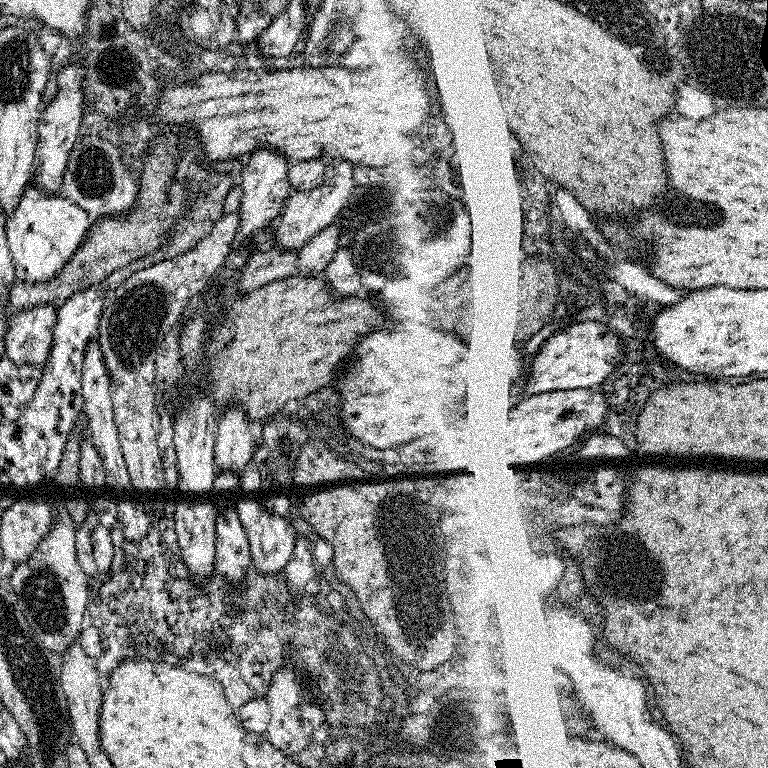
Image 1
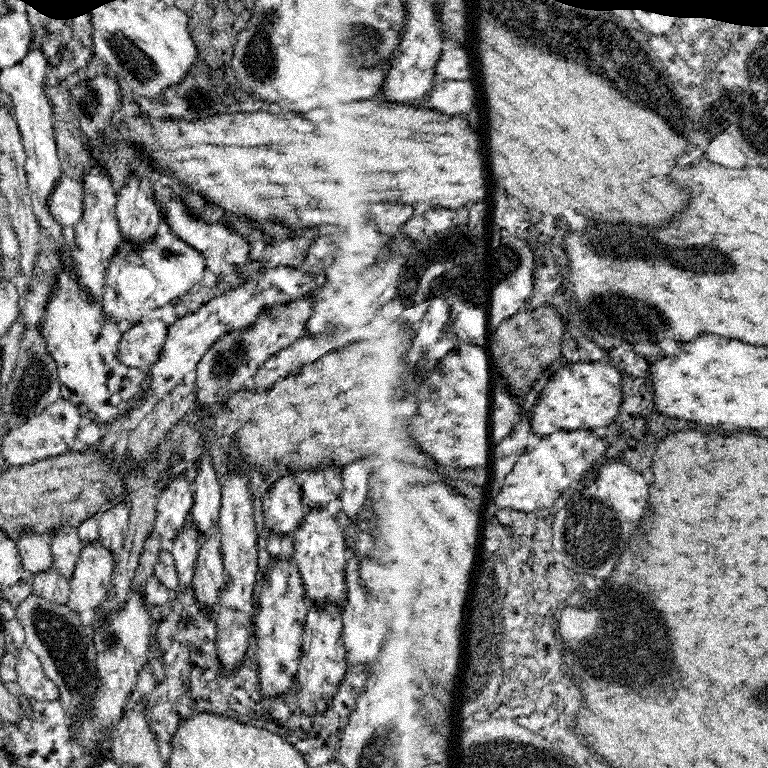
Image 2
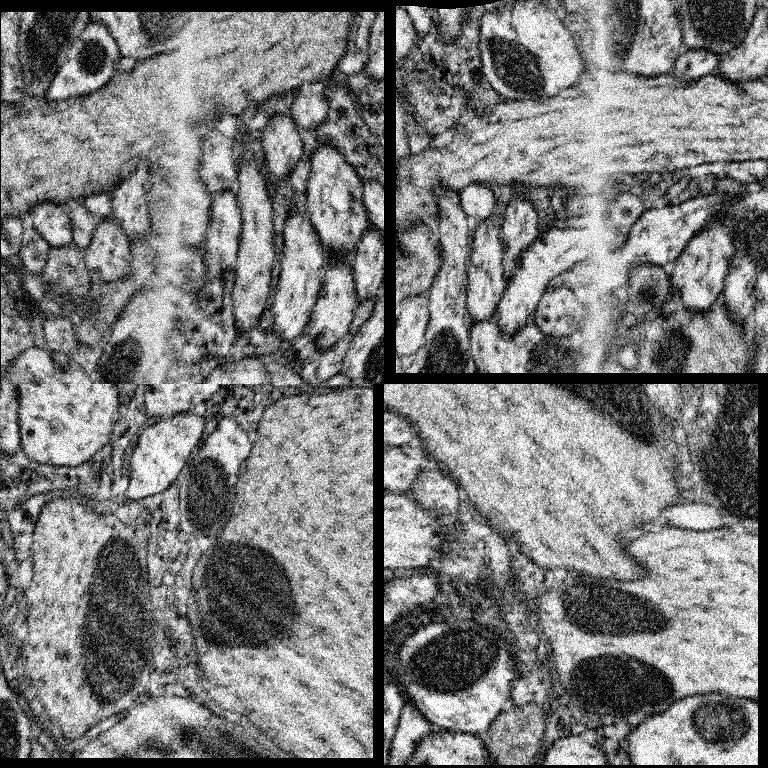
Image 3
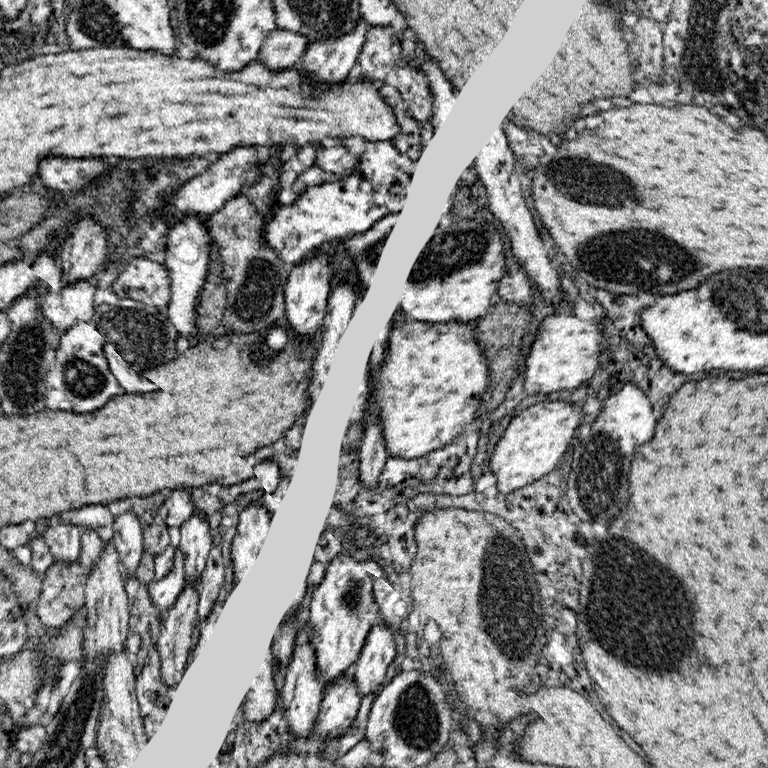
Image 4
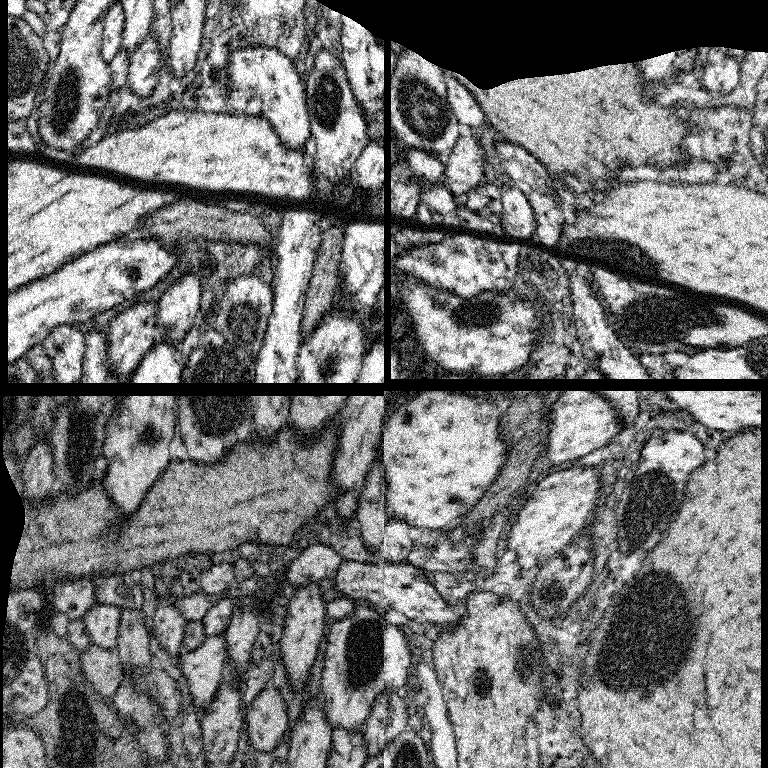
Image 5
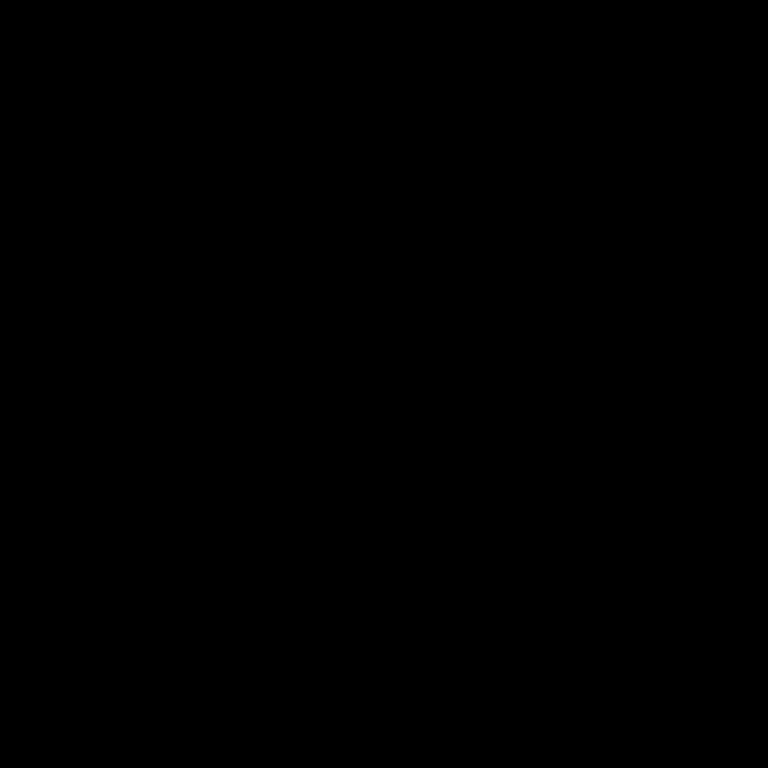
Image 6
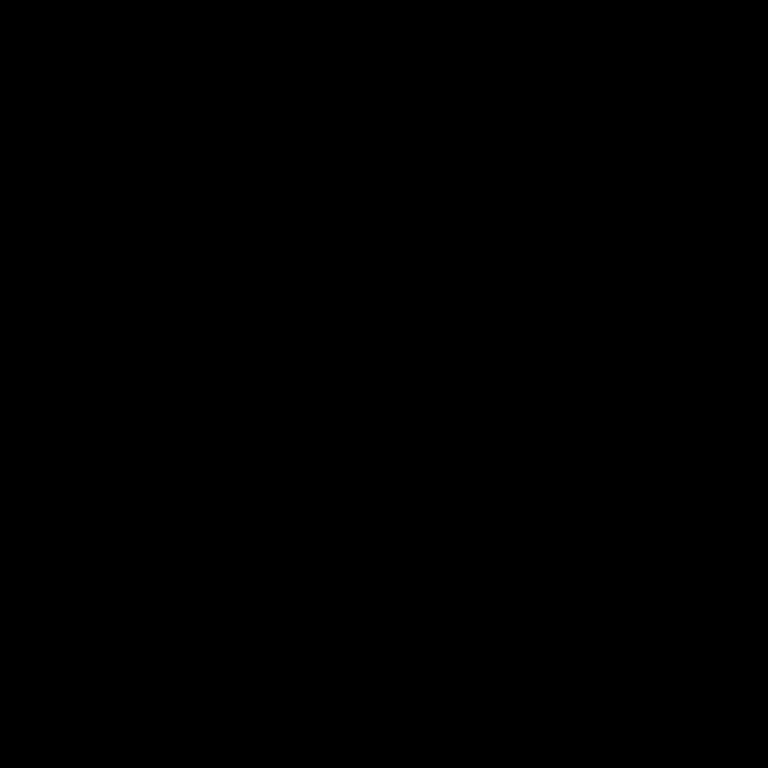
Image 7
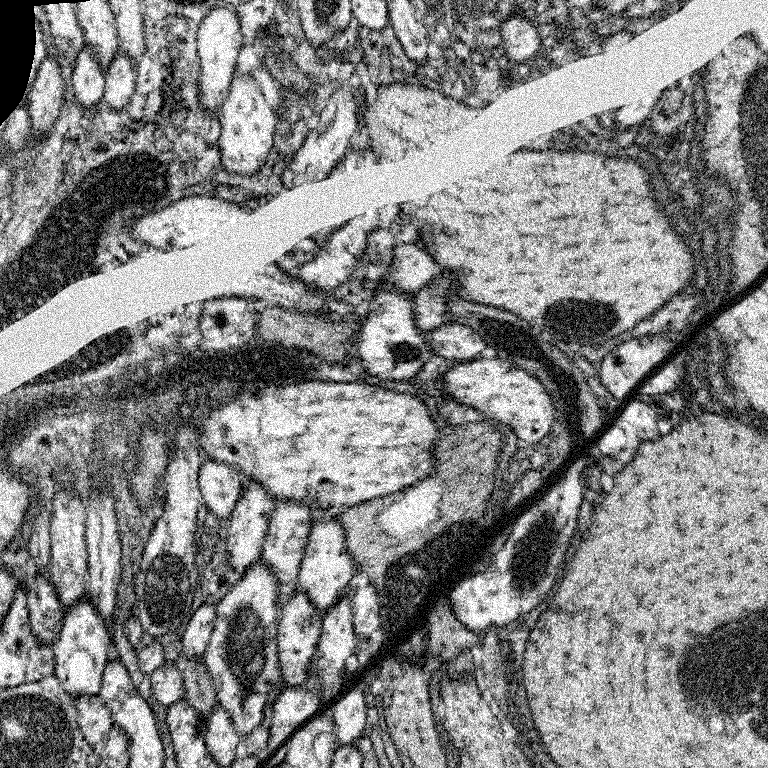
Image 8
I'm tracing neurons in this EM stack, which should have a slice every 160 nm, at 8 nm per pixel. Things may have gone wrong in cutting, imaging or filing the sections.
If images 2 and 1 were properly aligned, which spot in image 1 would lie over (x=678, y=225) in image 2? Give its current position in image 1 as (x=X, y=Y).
(x=639, y=171)

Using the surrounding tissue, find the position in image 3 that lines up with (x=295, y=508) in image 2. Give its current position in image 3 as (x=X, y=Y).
(x=297, y=114)

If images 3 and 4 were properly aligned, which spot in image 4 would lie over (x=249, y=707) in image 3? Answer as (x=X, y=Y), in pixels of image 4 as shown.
(x=653, y=740)

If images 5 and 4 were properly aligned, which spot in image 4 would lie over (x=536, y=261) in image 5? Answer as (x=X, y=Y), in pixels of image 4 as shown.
(x=465, y=207)

